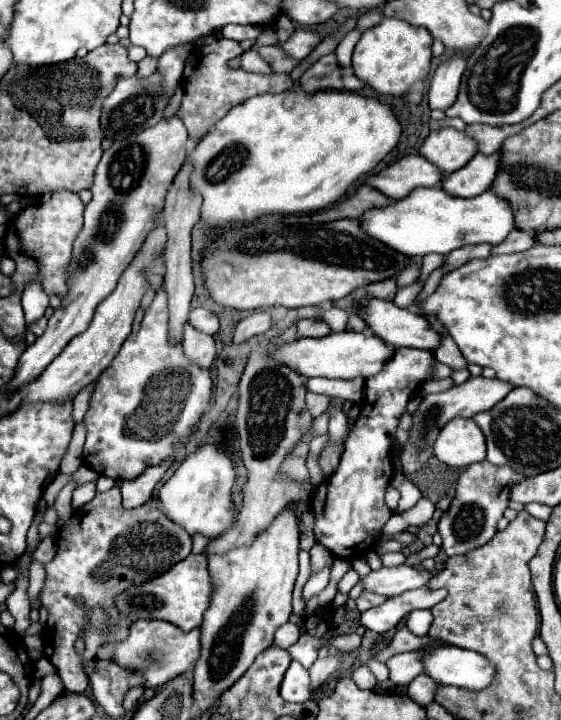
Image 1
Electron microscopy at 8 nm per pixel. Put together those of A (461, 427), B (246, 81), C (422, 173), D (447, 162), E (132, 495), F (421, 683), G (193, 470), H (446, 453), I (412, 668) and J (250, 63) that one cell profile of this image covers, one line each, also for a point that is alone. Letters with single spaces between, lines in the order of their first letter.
A H
B
C
D
E
F
G
I
J

